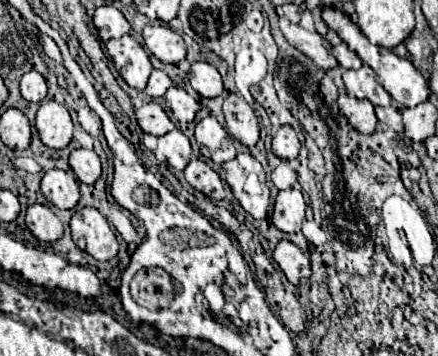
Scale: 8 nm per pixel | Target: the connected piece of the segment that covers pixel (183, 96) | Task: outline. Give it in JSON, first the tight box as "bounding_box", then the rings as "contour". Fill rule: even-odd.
{"bounding_box":[164,86,200,122],"contour":[[[172,86],[172,88],[164,94],[164,98],[168,100],[172,114],[174,114],[180,122],[192,122],[194,116],[196,116],[196,112],[200,110],[200,102],[194,100],[184,88]]]}

